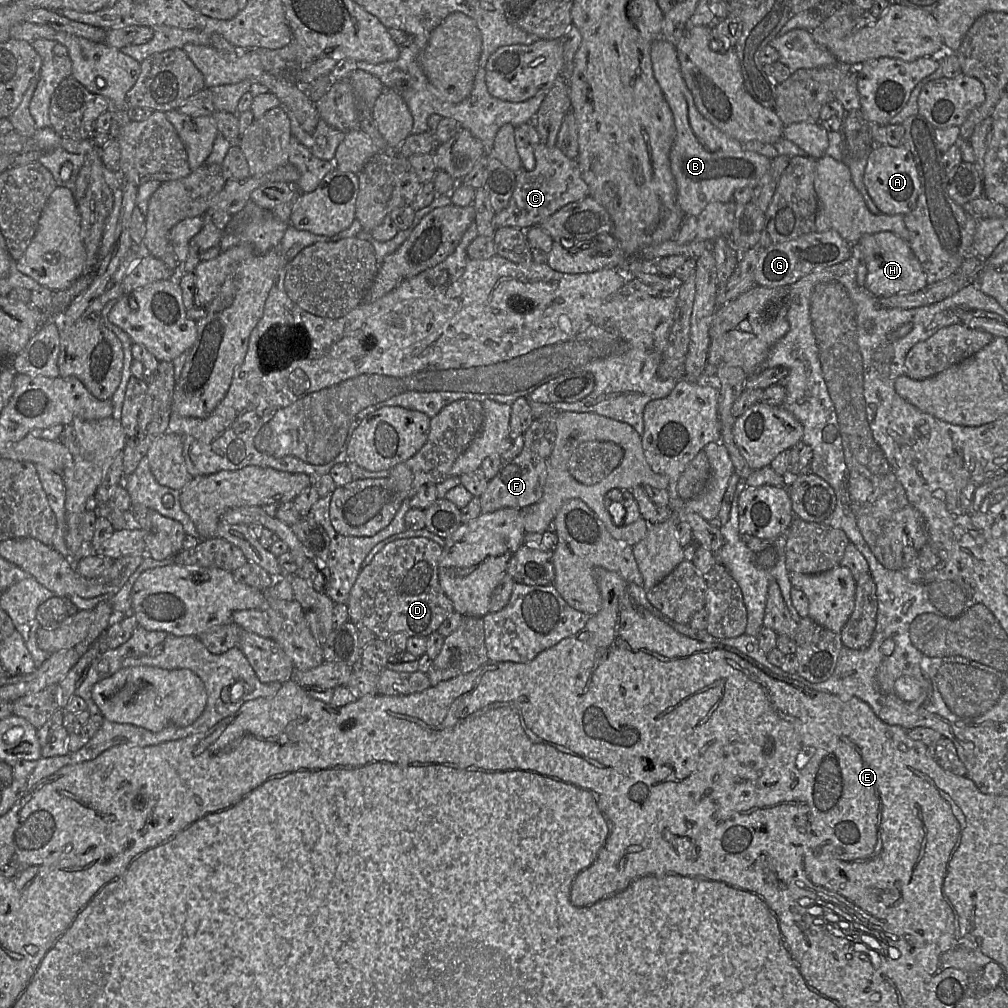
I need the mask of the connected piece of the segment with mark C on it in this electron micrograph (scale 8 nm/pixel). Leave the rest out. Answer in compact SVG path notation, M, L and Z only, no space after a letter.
M539 142L534 148L536 165L533 170L522 168L516 173L516 186L506 208L493 218L495 228L516 227L526 230L539 225L568 203L589 196L589 188L581 176L577 159L566 157L561 150Z

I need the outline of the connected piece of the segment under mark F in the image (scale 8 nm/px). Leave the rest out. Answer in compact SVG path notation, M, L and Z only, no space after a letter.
M551 408L550 412L534 419L523 434L522 451L511 461L502 462L498 473L488 481L486 490L479 496L482 513L491 513L503 508L522 510L540 500L547 476L548 459L556 439L558 412Z

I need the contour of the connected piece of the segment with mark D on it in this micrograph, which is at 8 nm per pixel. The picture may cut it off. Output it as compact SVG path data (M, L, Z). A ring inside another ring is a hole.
M423 537L398 539L388 543L364 567L351 588L347 608L349 621L358 631L369 630L383 641L394 633L425 637L437 631L454 612L438 578L442 547Z

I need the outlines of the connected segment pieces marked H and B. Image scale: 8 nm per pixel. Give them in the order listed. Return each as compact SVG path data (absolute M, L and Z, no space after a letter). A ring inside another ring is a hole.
M890 231L866 234L858 241L863 248L867 264L865 287L873 295L881 298L894 294L913 293L925 288L925 272L912 251L908 241Z
M662 37L657 38L650 48L652 70L674 119L675 137L670 151L670 167L677 187L677 203L686 216L697 215L710 202L733 200L735 190L743 187L754 188L770 170L771 159L764 155L745 150L743 143L726 135L698 111L692 93L688 89L680 70L675 46Z

